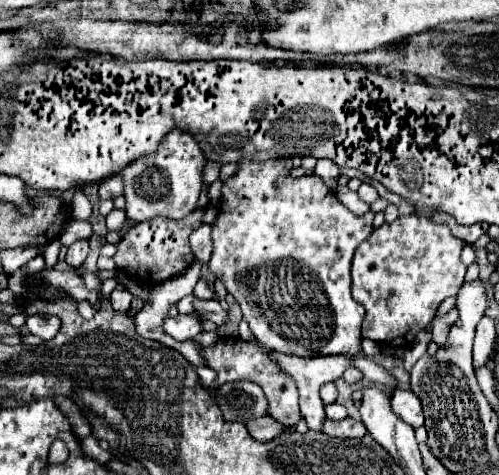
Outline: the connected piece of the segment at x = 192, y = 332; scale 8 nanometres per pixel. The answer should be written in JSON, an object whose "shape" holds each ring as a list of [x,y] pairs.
{"shape":[[[198,312],[192,314],[176,314],[170,316],[166,320],[166,328],[164,328],[170,336],[174,336],[176,340],[186,340],[186,338],[194,338],[198,336],[204,328],[202,328],[202,316]]]}

